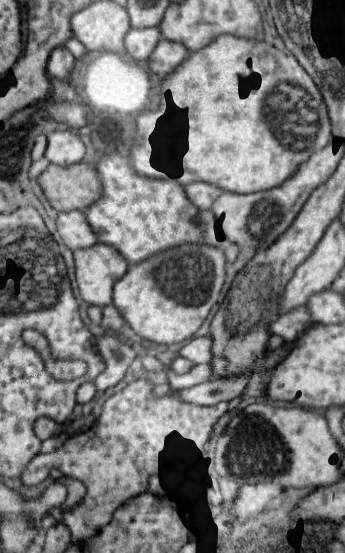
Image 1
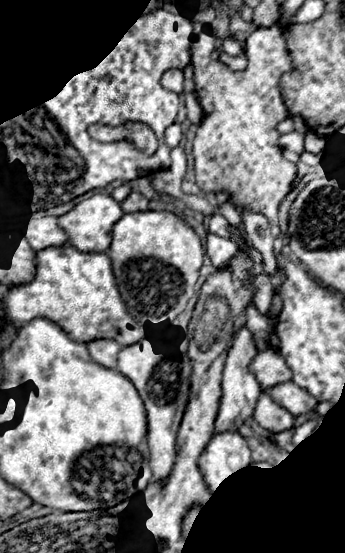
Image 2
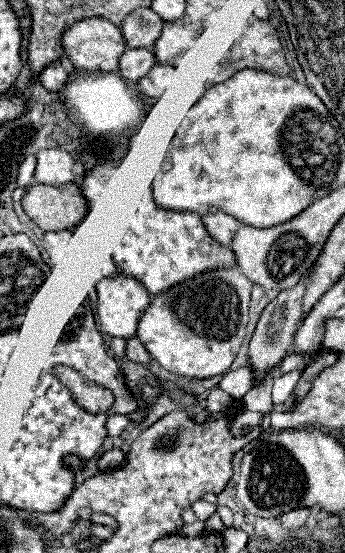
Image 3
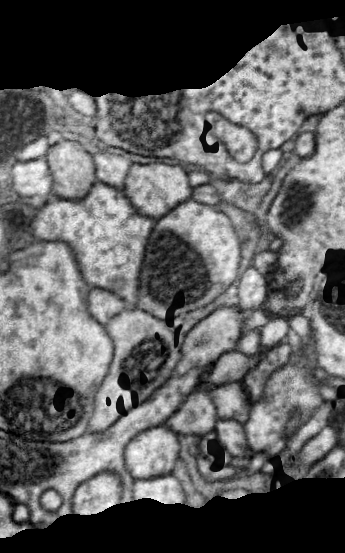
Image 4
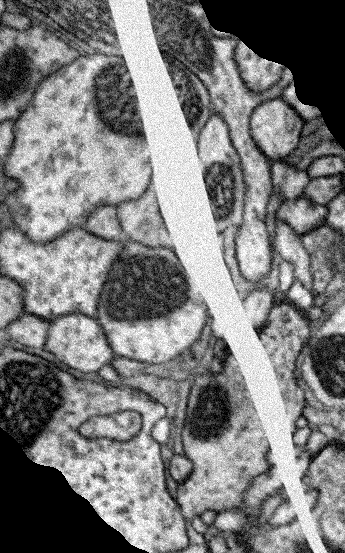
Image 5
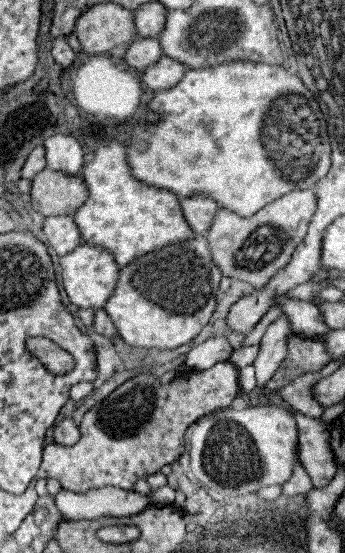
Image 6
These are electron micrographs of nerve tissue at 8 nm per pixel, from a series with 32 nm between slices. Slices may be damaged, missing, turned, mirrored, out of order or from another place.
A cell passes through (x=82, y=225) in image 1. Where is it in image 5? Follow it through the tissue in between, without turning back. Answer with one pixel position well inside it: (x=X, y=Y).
(x=29, y=331)

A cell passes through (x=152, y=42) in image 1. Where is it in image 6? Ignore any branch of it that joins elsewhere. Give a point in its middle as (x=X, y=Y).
(x=142, y=53)

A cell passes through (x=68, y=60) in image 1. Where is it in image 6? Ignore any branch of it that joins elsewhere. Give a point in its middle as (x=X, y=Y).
(x=60, y=51)

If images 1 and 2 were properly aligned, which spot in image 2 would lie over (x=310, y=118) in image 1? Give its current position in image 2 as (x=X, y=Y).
(x=119, y=485)

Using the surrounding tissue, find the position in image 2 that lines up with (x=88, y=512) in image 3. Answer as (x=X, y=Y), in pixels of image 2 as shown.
(x=216, y=56)

